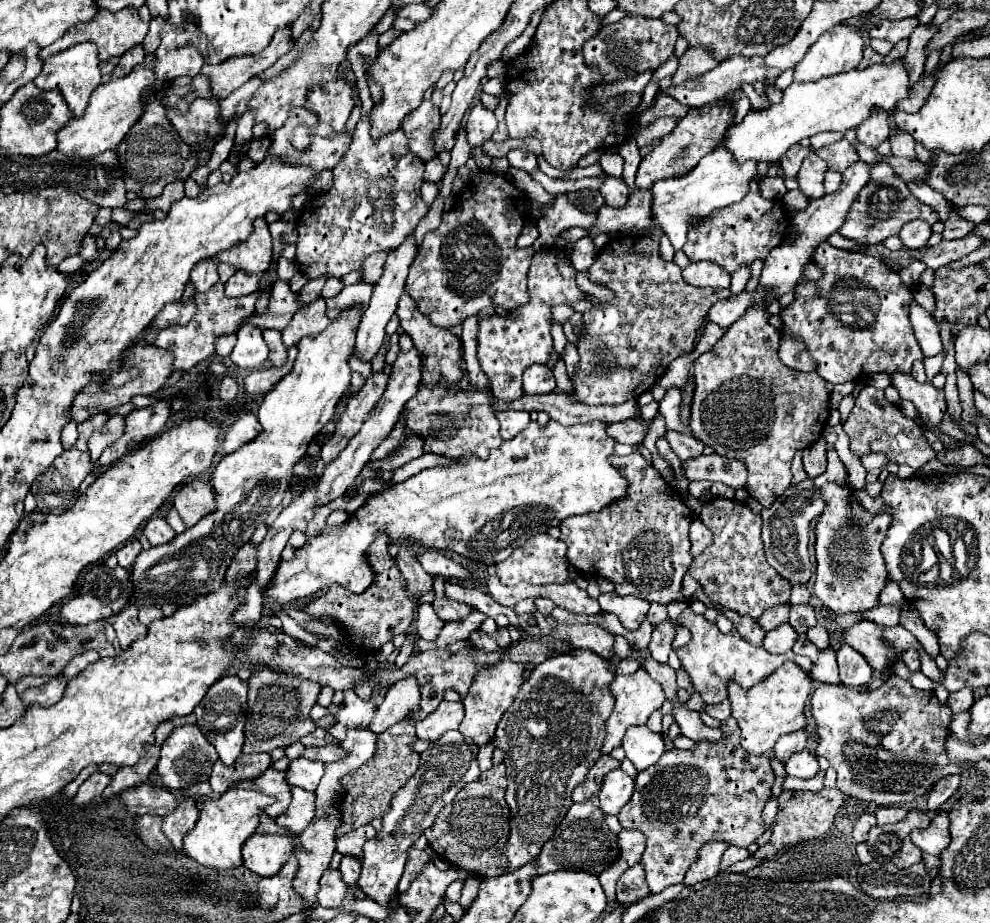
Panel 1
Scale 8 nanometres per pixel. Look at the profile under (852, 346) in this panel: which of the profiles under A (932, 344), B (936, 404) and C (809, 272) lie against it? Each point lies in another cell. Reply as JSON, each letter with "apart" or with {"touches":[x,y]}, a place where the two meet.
{"A":{"touches":[912,329]},"B":{"touches":[900,372]},"C":{"touches":[820,276]}}

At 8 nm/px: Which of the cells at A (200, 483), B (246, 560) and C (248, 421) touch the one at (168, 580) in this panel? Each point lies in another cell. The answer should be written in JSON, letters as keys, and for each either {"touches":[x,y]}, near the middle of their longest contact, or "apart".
{"A":{"touches":[209,511]},"B":{"touches":[233,557]},"C":{"touches":[250,440]}}

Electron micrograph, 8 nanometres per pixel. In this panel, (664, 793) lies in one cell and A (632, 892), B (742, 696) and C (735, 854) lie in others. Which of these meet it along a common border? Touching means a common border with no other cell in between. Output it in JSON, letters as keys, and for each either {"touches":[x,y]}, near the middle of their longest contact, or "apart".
{"A":{"touches":[645,877]},"B":{"touches":[746,750]},"C":{"touches":[737,846]}}

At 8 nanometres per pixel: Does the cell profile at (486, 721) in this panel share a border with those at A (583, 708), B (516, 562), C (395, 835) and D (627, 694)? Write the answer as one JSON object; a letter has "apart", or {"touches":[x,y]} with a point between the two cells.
{"A":{"touches":[507,710]},"B":"apart","C":{"touches":[468,737]},"D":"apart"}

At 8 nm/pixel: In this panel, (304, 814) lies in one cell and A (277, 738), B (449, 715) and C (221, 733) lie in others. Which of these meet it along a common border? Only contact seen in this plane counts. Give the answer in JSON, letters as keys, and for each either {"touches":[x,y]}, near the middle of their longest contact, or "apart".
{"A":"apart","B":"apart","C":"apart"}

